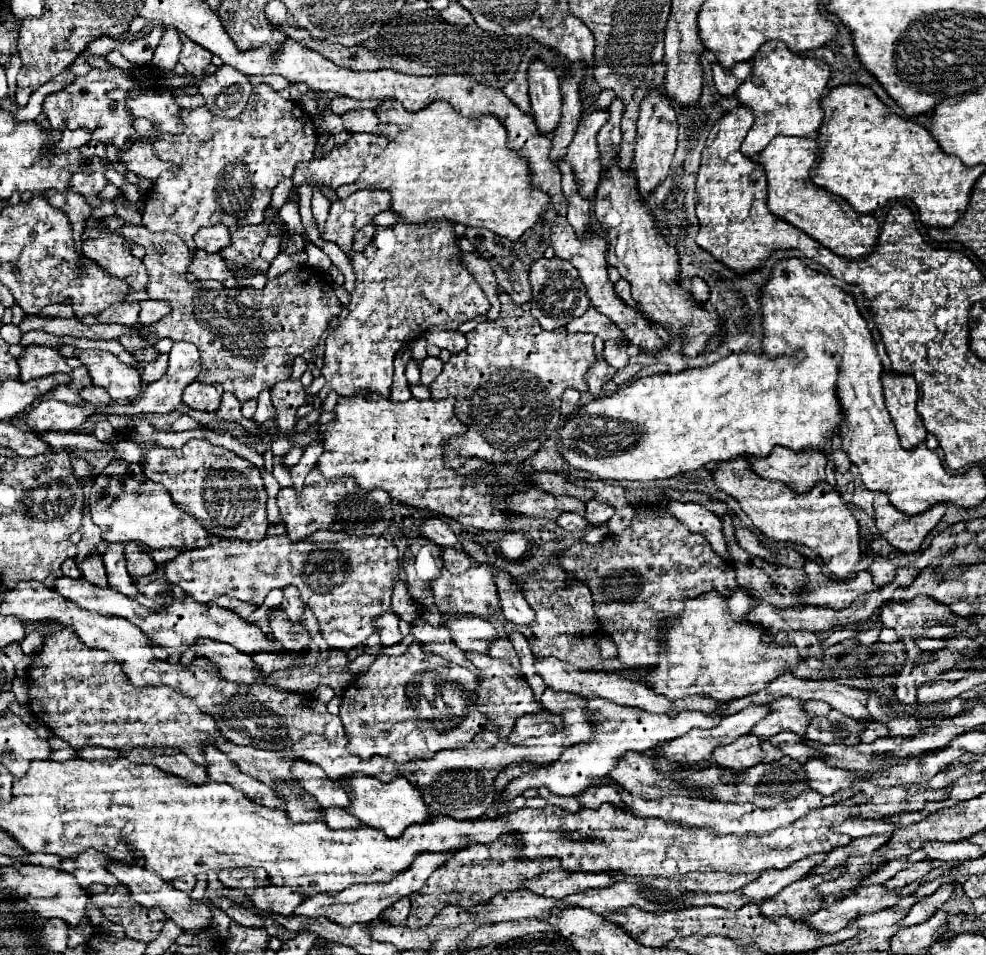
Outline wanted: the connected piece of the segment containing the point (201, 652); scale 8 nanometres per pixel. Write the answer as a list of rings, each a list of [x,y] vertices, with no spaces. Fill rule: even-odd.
[[[199,639],[195,657],[211,661],[219,669],[219,675],[225,677],[227,681],[269,685],[269,681],[261,677],[261,671],[255,669],[255,663],[251,661],[251,657],[237,651],[235,647],[229,647],[229,645],[211,641],[211,639]]]

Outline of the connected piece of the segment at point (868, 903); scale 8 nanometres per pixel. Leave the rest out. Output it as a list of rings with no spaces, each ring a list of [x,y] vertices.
[[[947,865],[937,867],[937,869],[933,869],[929,875],[921,877],[919,881],[913,881],[913,883],[905,885],[901,891],[887,889],[885,885],[871,885],[871,887],[863,887],[859,893],[853,893],[853,895],[849,895],[849,897],[845,897],[845,899],[841,899],[841,901],[827,901],[827,903],[821,907],[821,911],[817,911],[817,913],[813,913],[813,915],[805,917],[805,923],[807,923],[809,927],[813,927],[815,931],[819,931],[819,933],[837,933],[839,929],[847,927],[847,923],[849,923],[849,921],[853,921],[853,919],[857,919],[859,915],[867,915],[867,913],[875,913],[875,911],[881,911],[881,909],[895,907],[895,905],[899,903],[899,899],[901,899],[901,897],[909,897],[909,895],[913,895],[913,893],[919,889],[919,885],[929,883],[929,881],[935,881],[935,879],[937,879],[937,877],[941,877],[945,871],[947,871]]]

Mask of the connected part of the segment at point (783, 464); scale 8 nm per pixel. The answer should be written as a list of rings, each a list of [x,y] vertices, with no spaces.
[[[775,447],[767,459],[747,459],[757,475],[781,481],[799,493],[805,493],[827,479],[825,451],[789,451],[787,447]]]

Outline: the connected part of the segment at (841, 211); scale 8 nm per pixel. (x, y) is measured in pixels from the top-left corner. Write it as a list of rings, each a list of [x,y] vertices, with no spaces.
[[[777,135],[759,153],[757,161],[763,165],[769,183],[767,207],[773,215],[805,231],[809,237],[813,237],[833,253],[847,259],[861,259],[873,251],[873,245],[879,235],[879,223],[873,215],[857,213],[843,197],[837,197],[835,193],[829,193],[811,183],[809,171],[817,161],[817,153],[819,145],[815,139],[785,135]]]

